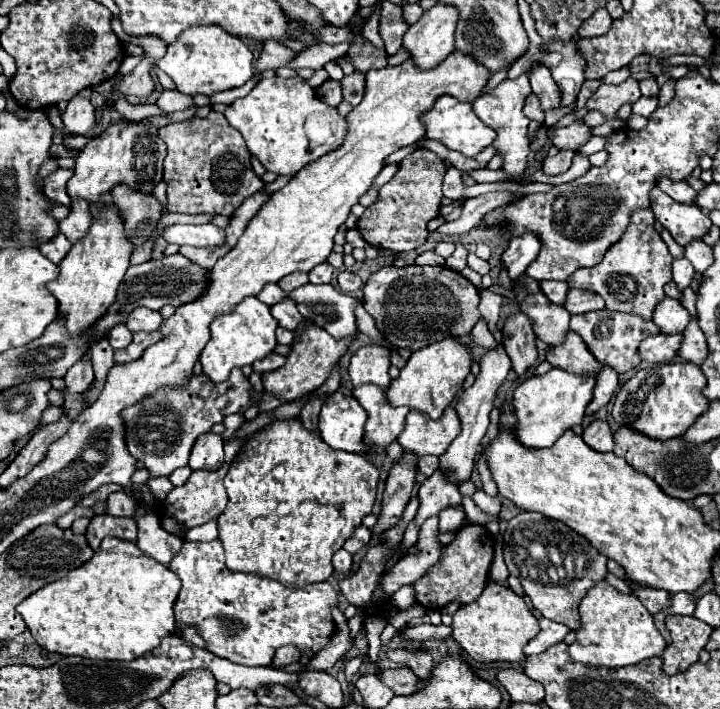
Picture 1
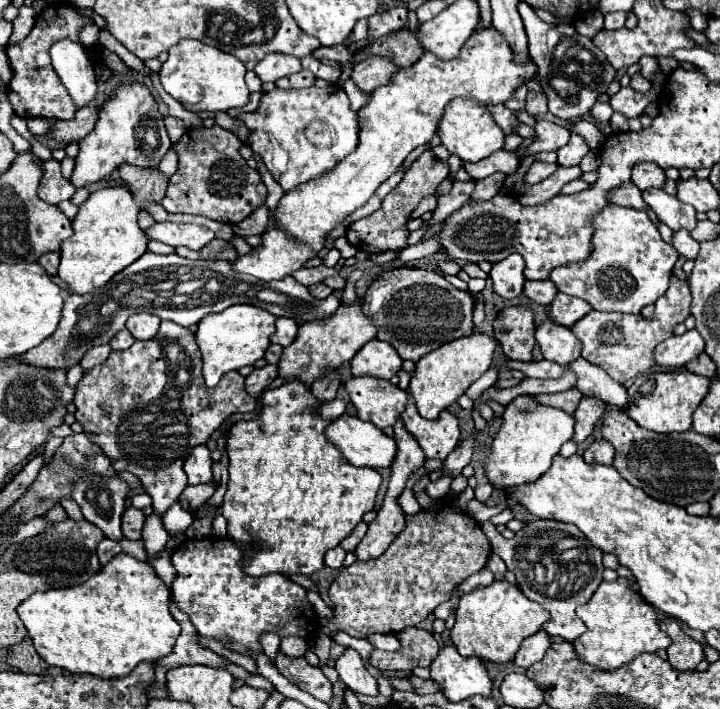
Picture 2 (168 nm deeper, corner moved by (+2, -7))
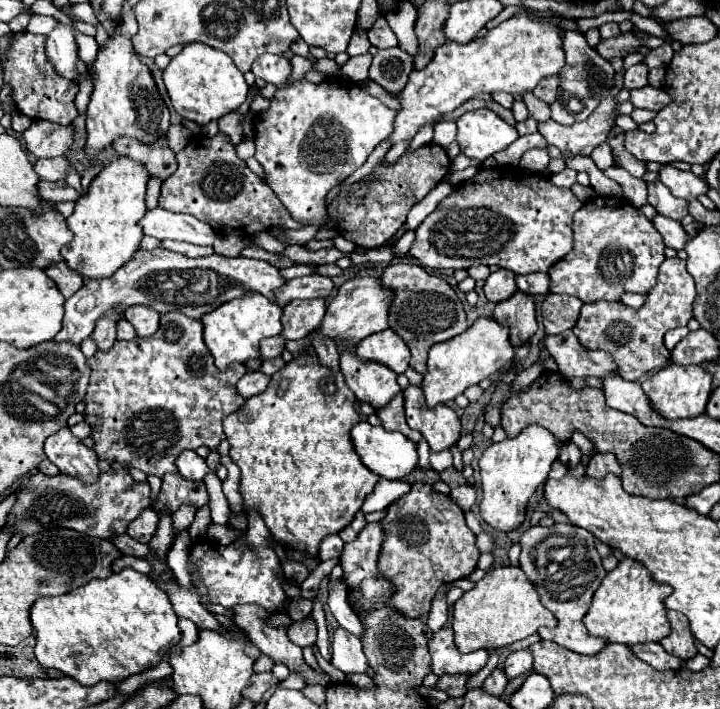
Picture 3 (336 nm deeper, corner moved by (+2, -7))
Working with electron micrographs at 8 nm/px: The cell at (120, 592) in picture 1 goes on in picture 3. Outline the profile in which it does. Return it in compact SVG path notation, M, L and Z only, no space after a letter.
M131 568L109 578L95 578L61 596L43 596L29 610L37 634L35 658L43 668L55 668L83 686L101 680L121 682L131 674L153 668L181 640L177 616L167 594Z

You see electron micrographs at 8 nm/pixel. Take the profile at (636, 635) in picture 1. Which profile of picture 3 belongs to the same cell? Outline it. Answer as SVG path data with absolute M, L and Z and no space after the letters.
M623 558L619 560L617 568L607 572L601 586L597 588L591 608L583 618L589 634L595 638L603 638L607 642L621 642L627 646L643 644L643 642L661 642L671 634L667 622L667 610L663 600L671 594L671 586L655 584L651 574L641 568L637 560Z

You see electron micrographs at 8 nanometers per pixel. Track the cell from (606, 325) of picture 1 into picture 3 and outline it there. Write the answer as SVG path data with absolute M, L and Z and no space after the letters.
M667 258L657 276L657 286L647 294L643 308L633 310L621 302L585 304L583 312L573 328L575 336L589 350L607 352L617 364L617 374L623 380L639 380L651 370L659 370L669 364L669 352L663 342L663 336L671 328L687 326L693 318L693 300L695 300L695 282L685 268L685 260Z

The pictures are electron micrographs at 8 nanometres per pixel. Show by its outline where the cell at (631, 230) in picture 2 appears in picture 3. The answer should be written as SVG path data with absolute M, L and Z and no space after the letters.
M597 196L585 202L575 212L573 240L573 252L549 268L551 292L577 296L585 304L593 304L599 300L619 302L625 292L647 294L657 284L657 270L665 260L665 242L651 220L629 200Z

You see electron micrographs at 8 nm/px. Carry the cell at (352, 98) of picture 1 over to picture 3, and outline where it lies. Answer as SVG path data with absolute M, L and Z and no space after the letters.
M399 46L385 48L377 50L377 54L373 56L369 68L369 80L377 82L391 94L393 92L397 94L407 84L411 70L413 70L413 58L405 50L401 50Z

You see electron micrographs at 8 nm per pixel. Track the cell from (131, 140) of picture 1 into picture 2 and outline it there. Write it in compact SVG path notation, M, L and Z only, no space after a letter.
M141 82L121 84L99 106L99 120L93 132L79 142L79 154L75 158L71 184L75 188L83 188L93 182L101 182L123 162L129 162L141 168L155 168L159 166L159 160L169 150L169 146L171 146L171 140L167 136L163 116L159 114L157 102L151 96L149 88Z

